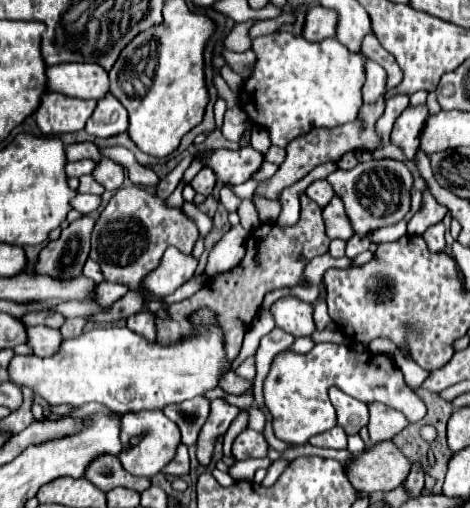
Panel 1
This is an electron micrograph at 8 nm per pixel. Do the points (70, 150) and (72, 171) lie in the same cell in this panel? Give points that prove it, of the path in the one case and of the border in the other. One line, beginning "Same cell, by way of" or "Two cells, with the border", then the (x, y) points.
Two cells, with the border (67, 162), (80, 161), (88, 158), (96, 162)

